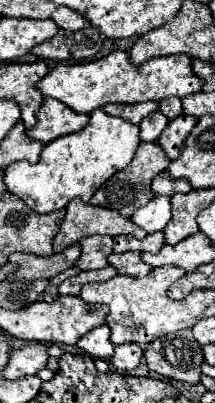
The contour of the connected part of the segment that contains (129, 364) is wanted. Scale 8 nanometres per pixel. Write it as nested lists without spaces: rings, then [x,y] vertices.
[[[120,344],[114,348],[114,356],[110,358],[112,366],[118,372],[134,370],[142,360],[142,348],[138,344]]]

